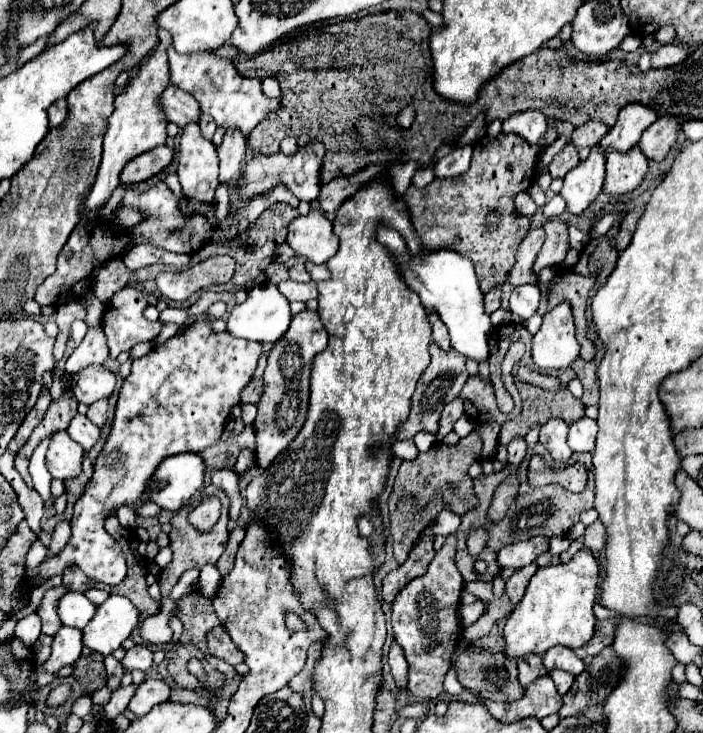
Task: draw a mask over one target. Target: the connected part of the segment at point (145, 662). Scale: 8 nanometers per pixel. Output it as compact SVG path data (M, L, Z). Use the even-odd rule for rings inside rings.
M134 646L126 652L126 656L120 660L124 672L132 672L136 668L150 668L152 666L152 652L146 646Z

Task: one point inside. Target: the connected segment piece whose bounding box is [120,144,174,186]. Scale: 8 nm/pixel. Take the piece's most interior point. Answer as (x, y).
(147, 165)

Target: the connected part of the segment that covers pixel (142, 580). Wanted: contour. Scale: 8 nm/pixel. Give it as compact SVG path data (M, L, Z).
M110 514L106 518L106 532L120 538L124 556L126 556L126 564L128 564L128 574L126 578L118 584L118 586L106 586L102 582L94 582L86 576L86 582L62 582L62 586L66 586L68 590L76 590L76 592L86 592L90 588L102 588L110 594L120 594L126 596L138 610L140 610L140 620L154 616L160 612L160 604L156 600L150 598L148 594L148 586L146 586L146 560L138 554L134 542L136 542L136 534L124 526L120 526L116 514Z

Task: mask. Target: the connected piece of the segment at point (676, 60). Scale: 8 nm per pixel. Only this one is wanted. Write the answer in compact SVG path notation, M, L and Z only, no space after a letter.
M664 44L656 52L652 52L652 68L668 68L676 66L686 58L686 50L680 44Z

